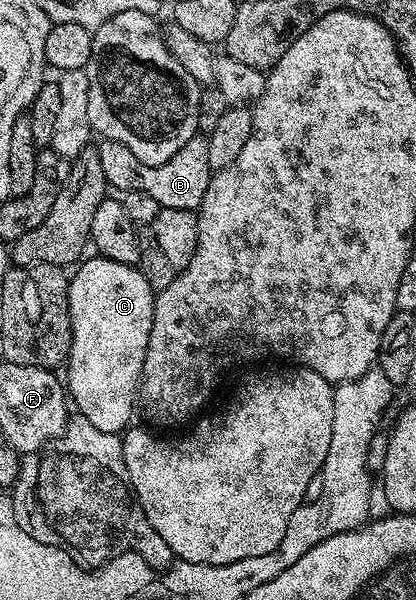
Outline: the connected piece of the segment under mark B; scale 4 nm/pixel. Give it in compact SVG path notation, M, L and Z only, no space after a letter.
M195 136L171 156L158 166L148 166L143 164L127 148L118 142L102 141L96 147L99 156L99 164L103 164L103 176L110 187L113 186L117 192L134 190L135 192L147 192L147 196L153 197L161 208L183 208L196 212L203 204L203 196L207 196L209 181L213 179L215 171L210 164L208 155L208 137Z

